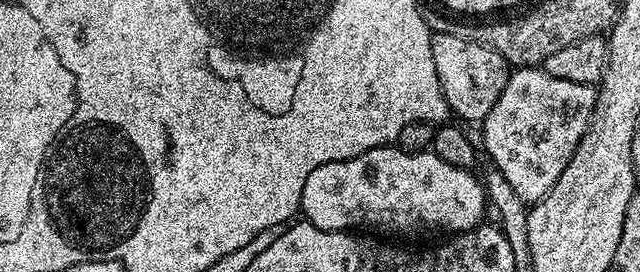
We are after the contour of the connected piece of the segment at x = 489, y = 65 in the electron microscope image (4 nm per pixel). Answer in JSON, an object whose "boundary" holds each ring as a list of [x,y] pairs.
{"boundary":[[[445,34],[432,35],[432,51],[434,68],[438,72],[449,111],[468,122],[483,123],[490,108],[498,104],[498,96],[502,96],[502,88],[506,88],[508,83],[510,67],[507,60],[488,46]]]}

